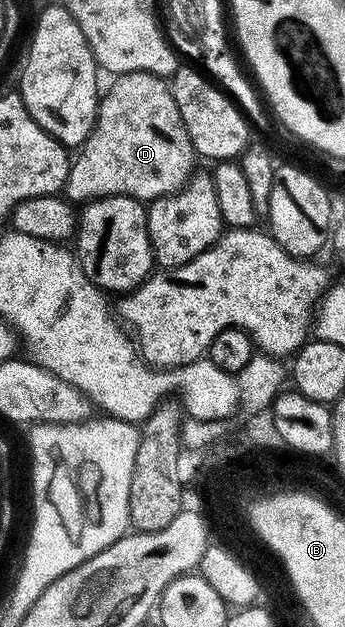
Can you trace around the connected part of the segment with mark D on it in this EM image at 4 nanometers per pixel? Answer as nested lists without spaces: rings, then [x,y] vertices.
[[[128,72],[127,74],[117,75],[111,82],[114,83],[107,90],[105,87],[104,93],[101,95],[98,104],[98,115],[94,121],[94,131],[77,151],[77,154],[79,153],[78,158],[76,154],[73,159],[68,172],[68,180],[64,187],[65,197],[74,204],[85,204],[95,198],[107,198],[108,196],[128,196],[129,198],[137,198],[143,204],[149,204],[156,198],[167,198],[170,194],[177,194],[195,173],[194,162],[196,163],[196,155],[192,140],[188,136],[188,128],[184,128],[184,120],[180,120],[180,108],[176,108],[176,100],[172,100],[169,81],[148,72]]]

